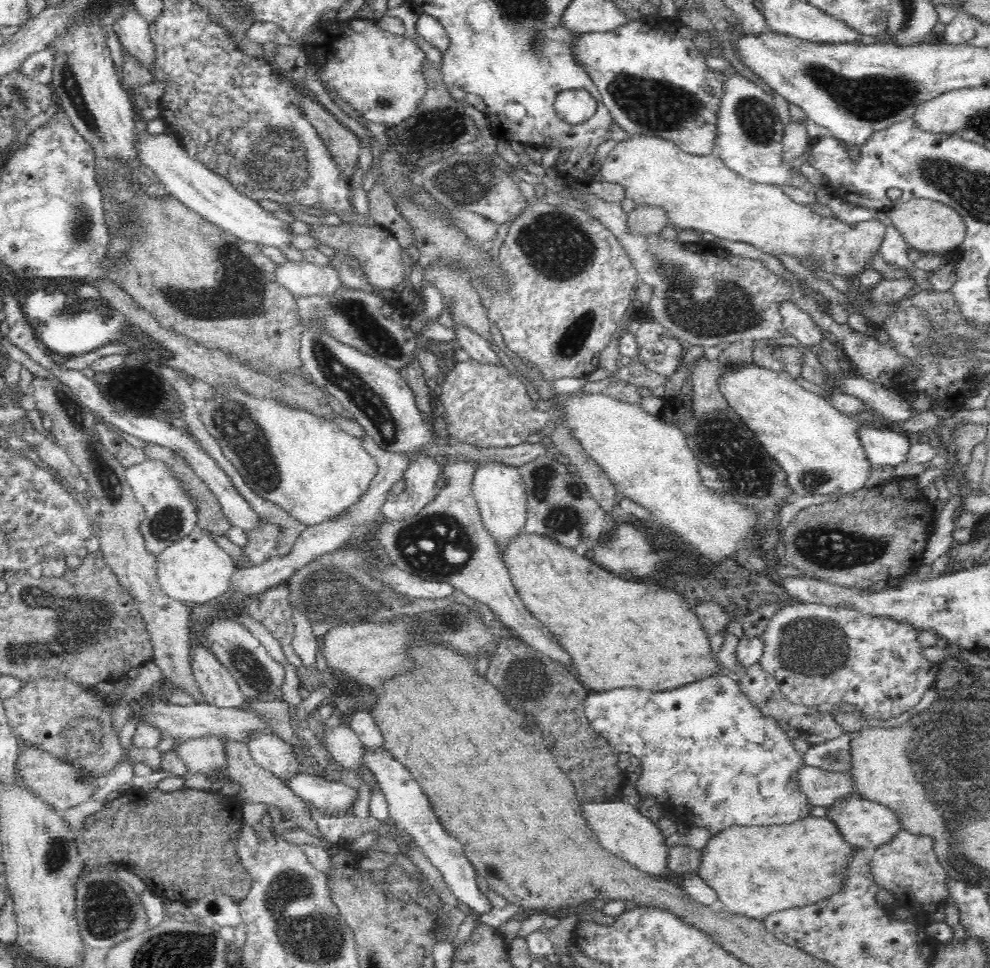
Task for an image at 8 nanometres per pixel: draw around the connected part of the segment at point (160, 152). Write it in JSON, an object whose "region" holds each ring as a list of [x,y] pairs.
{"region":[[[140,132],[138,151],[142,164],[155,172],[171,196],[242,242],[284,250],[296,240],[288,222],[276,218],[272,211],[262,208],[253,198],[240,194],[227,178],[214,174],[201,162],[190,158],[178,140],[164,133],[152,136],[148,132]]]}

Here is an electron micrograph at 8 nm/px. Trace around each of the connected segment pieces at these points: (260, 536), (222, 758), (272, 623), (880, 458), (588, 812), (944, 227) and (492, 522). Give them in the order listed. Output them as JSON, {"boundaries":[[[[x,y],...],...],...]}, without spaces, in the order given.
{"boundaries":[[[[262,520],[262,530],[248,532],[248,544],[242,548],[244,562],[240,567],[251,567],[263,563],[270,556],[274,556],[274,548],[279,541],[280,531],[273,525]]],[[[218,738],[182,740],[175,749],[190,773],[208,773],[228,767],[224,741]]],[[[278,583],[262,594],[252,595],[247,599],[246,608],[248,615],[262,623],[280,642],[288,662],[295,667],[302,666],[302,659],[292,646],[295,624],[286,583]]],[[[867,424],[860,426],[858,433],[874,468],[888,464],[895,467],[908,460],[912,436],[890,431],[887,427]]],[[[616,799],[610,802],[596,800],[584,806],[584,816],[588,818],[602,846],[611,854],[628,861],[632,866],[656,878],[670,874],[671,870],[668,867],[670,846],[666,844],[666,836],[658,830],[658,826],[652,820],[640,814],[635,806]]],[[[920,198],[891,204],[887,207],[887,215],[906,237],[910,248],[925,254],[938,254],[941,256],[941,266],[947,264],[945,258],[948,258],[948,253],[959,247],[965,240],[967,226],[964,219],[953,208],[941,202]]],[[[497,462],[482,464],[476,469],[471,489],[476,499],[482,524],[491,536],[500,553],[522,534],[528,518],[528,501],[523,479],[518,468]]]]}

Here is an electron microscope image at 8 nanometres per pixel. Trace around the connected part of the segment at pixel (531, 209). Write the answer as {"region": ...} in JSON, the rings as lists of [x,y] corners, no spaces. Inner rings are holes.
{"region":[[[517,181],[520,192],[527,200],[527,207],[512,222],[510,229],[501,247],[499,248],[500,267],[508,273],[512,279],[512,290],[510,292],[492,293],[492,304],[487,309],[488,318],[494,322],[504,337],[504,344],[524,362],[532,362],[547,380],[560,380],[560,378],[582,378],[588,380],[590,374],[599,368],[600,354],[609,346],[609,343],[617,336],[618,327],[630,304],[634,286],[637,285],[637,272],[629,259],[620,241],[606,228],[598,219],[591,217],[584,209],[578,209],[573,204],[547,203],[540,199],[540,191],[534,184],[524,181]]]}

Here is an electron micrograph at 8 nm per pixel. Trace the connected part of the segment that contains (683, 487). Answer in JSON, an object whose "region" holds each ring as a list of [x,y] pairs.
{"region":[[[606,392],[574,396],[565,406],[567,420],[564,421],[564,425],[572,428],[572,433],[580,440],[584,450],[610,479],[614,489],[622,492],[624,498],[630,498],[636,504],[640,504],[656,522],[682,536],[686,544],[692,544],[702,556],[706,556],[716,566],[726,560],[738,560],[738,554],[744,552],[759,555],[758,510],[732,500],[726,493],[705,486],[698,471],[699,460],[678,427],[662,422],[656,415],[644,411],[639,404],[615,400]]]}

